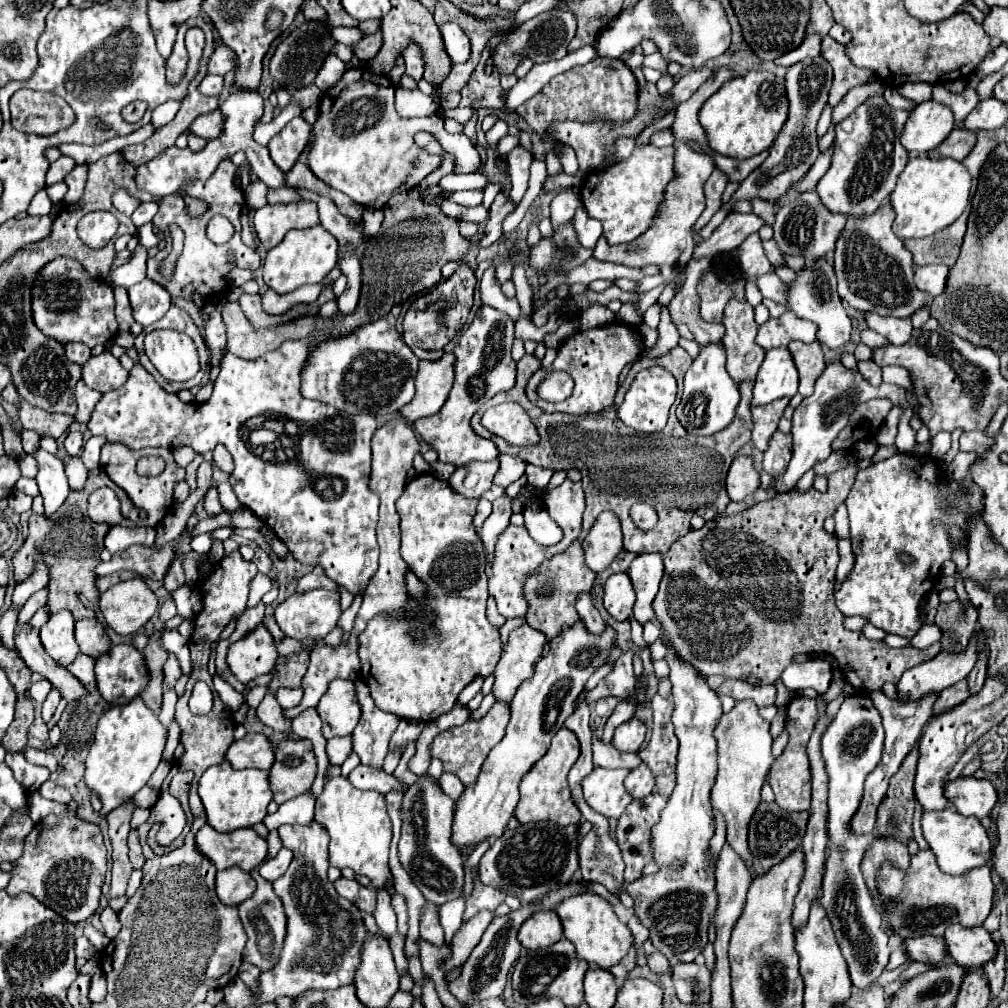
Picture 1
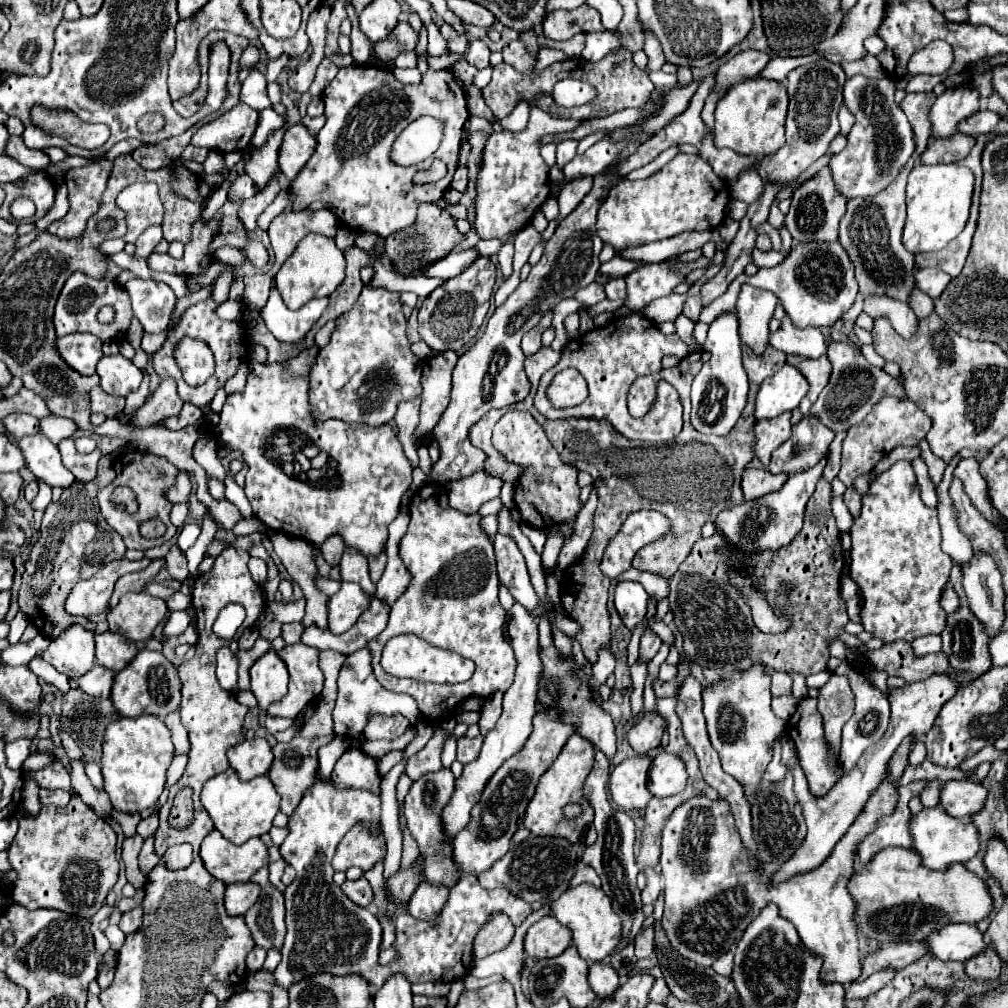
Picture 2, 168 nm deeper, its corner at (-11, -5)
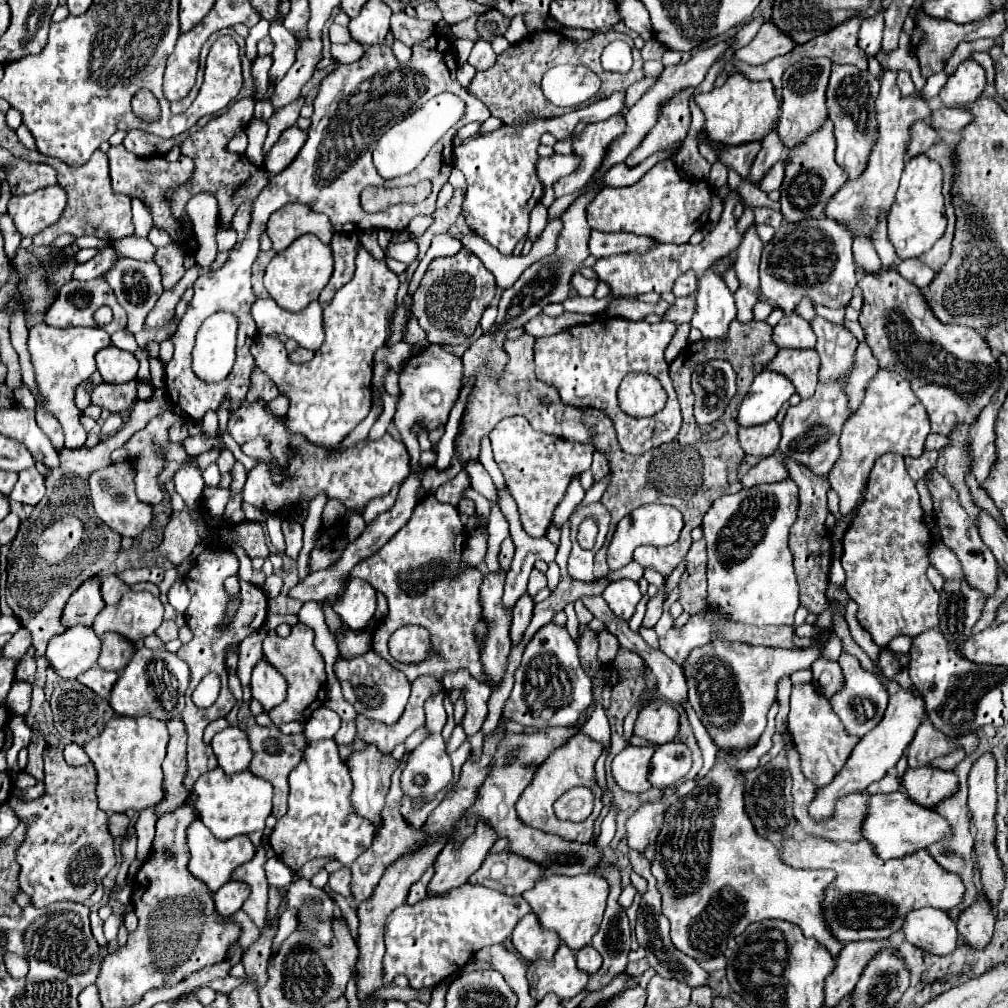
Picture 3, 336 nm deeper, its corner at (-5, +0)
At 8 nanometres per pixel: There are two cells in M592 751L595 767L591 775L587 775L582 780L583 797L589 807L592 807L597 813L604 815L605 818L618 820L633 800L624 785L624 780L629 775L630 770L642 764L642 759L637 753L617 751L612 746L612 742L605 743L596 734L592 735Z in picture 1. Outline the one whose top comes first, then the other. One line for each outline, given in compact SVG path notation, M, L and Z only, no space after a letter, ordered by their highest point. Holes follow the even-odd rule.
M592 735L593 763L597 767L632 770L642 764L637 753L617 751L611 743L605 743L601 737Z
M595 766L591 775L587 775L582 780L583 797L589 807L604 815L605 818L618 820L633 800L624 785L624 780L629 773L630 770L625 768L612 769Z

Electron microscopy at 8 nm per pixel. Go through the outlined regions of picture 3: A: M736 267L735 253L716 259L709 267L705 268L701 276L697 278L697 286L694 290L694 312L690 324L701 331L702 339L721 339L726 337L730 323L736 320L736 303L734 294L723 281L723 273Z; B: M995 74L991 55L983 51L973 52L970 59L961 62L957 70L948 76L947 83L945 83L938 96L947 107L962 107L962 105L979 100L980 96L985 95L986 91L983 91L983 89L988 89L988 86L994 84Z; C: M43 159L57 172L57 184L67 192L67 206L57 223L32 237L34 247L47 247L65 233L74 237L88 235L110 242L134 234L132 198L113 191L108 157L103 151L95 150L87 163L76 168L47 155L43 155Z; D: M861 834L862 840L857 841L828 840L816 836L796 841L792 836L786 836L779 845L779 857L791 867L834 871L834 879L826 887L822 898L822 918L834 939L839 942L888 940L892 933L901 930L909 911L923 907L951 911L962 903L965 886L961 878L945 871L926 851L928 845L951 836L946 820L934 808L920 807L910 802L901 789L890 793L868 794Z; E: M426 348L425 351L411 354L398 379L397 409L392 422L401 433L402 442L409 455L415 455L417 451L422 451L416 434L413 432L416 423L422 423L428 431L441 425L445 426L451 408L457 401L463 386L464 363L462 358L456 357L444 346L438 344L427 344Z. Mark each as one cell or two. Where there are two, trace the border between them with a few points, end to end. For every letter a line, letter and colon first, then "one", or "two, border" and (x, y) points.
A: one
B: two, border (971, 58), (984, 71), (987, 86)
C: one
D: two, border (862, 840), (866, 841), (873, 852), (883, 859), (902, 857), (914, 850), (925, 849)
E: one

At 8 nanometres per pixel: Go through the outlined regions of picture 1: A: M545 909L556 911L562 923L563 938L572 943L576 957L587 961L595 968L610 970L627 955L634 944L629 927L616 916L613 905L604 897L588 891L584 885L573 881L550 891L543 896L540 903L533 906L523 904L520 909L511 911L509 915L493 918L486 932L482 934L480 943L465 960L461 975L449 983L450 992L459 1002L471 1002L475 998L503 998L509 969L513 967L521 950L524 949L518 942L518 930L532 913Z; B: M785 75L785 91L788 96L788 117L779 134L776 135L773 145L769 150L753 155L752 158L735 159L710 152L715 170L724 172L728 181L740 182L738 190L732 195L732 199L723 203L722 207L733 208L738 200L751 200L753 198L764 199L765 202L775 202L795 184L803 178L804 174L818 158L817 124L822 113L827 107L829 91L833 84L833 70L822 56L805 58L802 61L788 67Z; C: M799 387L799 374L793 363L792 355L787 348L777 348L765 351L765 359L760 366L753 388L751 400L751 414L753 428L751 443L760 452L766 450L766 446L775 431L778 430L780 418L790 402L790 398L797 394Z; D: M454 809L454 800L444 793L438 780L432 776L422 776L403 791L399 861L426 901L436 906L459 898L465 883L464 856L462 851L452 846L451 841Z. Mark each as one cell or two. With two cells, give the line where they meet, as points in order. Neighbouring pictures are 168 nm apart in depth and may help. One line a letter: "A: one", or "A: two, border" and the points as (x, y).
A: two, border (587, 890), (563, 898), (554, 907), (555, 909)
B: two, border (769, 150), (762, 162), (740, 182)
C: two, border (789, 398), (785, 396), (765, 404), (751, 406)
D: one

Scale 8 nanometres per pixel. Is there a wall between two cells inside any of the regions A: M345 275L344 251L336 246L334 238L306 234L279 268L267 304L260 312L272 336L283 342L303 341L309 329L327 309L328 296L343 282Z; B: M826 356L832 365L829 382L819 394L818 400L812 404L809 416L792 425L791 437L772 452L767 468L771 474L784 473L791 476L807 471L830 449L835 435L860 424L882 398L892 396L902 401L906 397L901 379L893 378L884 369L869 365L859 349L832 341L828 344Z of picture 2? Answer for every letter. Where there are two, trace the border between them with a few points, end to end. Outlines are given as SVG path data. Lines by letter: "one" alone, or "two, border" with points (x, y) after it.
A: two, border (273, 288), (280, 293), (283, 302), (291, 309), (297, 309), (311, 299), (327, 297)
B: two, border (809, 416), (811, 415), (836, 434)

